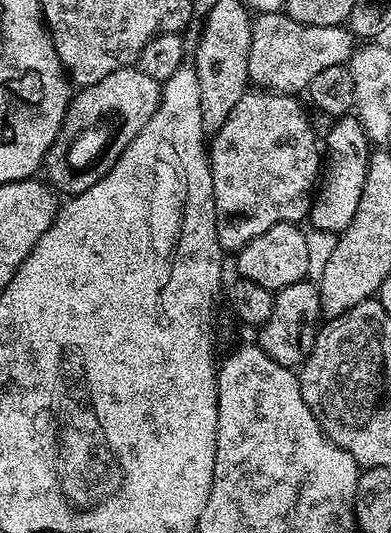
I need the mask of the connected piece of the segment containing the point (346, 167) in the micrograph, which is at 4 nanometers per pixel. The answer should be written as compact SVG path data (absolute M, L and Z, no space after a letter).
M338 116L333 119L330 131L324 134L324 154L328 161L324 166L324 177L320 189L310 203L308 222L315 230L323 230L338 236L348 228L359 207L365 173L368 172L372 143L357 117Z

